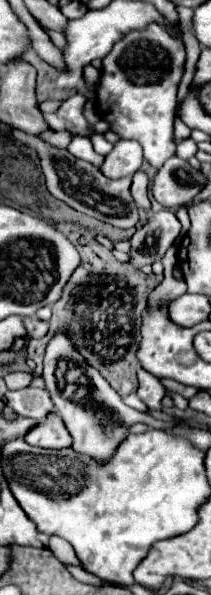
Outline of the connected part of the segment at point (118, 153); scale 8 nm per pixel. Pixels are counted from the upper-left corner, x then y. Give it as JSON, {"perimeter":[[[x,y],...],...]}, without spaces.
{"perimeter":[[[119,140],[115,144],[115,148],[107,154],[101,170],[107,178],[125,178],[125,176],[133,176],[143,162],[143,152],[139,148],[139,144],[135,144],[135,140]]]}

